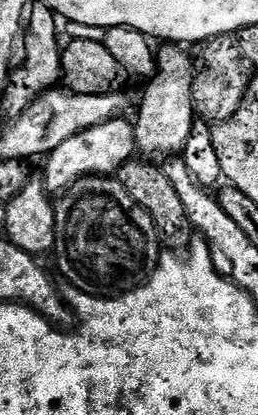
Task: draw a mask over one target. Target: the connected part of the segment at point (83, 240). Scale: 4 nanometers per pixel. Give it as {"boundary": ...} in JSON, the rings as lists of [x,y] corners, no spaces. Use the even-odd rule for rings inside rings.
{"boundary":[[[112,175],[83,176],[60,193],[55,204],[55,234],[57,268],[69,279],[68,283],[81,292],[120,294],[136,288],[148,280],[163,255],[163,244],[150,209],[139,206]]]}

